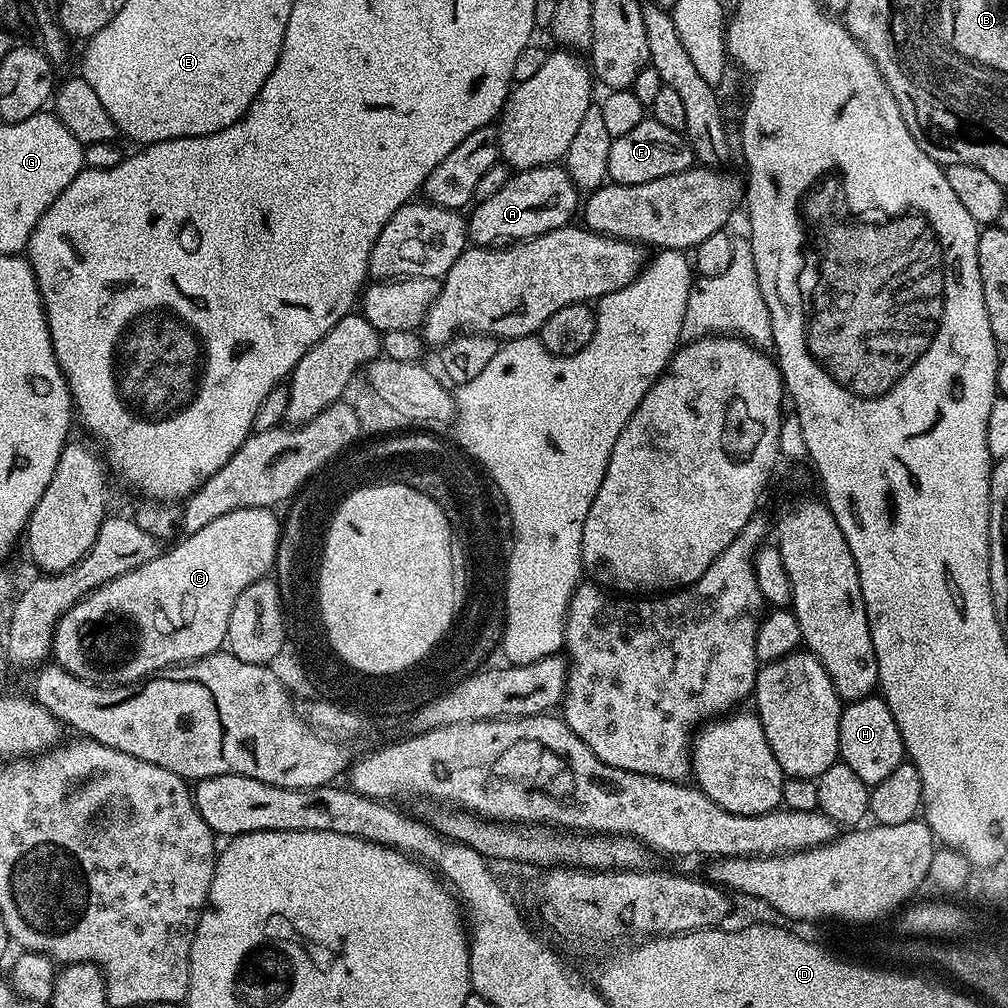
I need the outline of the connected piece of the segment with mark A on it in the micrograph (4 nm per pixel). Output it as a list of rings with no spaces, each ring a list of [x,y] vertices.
[[[559,163],[517,171],[509,175],[506,186],[502,186],[498,194],[479,201],[471,209],[472,216],[467,217],[468,239],[476,246],[500,246],[505,242],[533,240],[535,236],[565,227],[575,212],[577,215],[576,196],[575,182],[567,168]]]

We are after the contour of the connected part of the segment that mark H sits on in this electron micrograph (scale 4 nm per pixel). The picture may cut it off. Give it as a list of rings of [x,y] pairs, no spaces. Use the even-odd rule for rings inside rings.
[[[879,694],[843,705],[838,726],[838,746],[839,759],[850,766],[850,770],[854,770],[854,774],[858,774],[858,778],[862,778],[862,782],[869,786],[882,782],[882,778],[887,778],[893,770],[898,770],[898,766],[906,760],[898,722],[894,722],[890,706],[886,706],[884,697]]]

